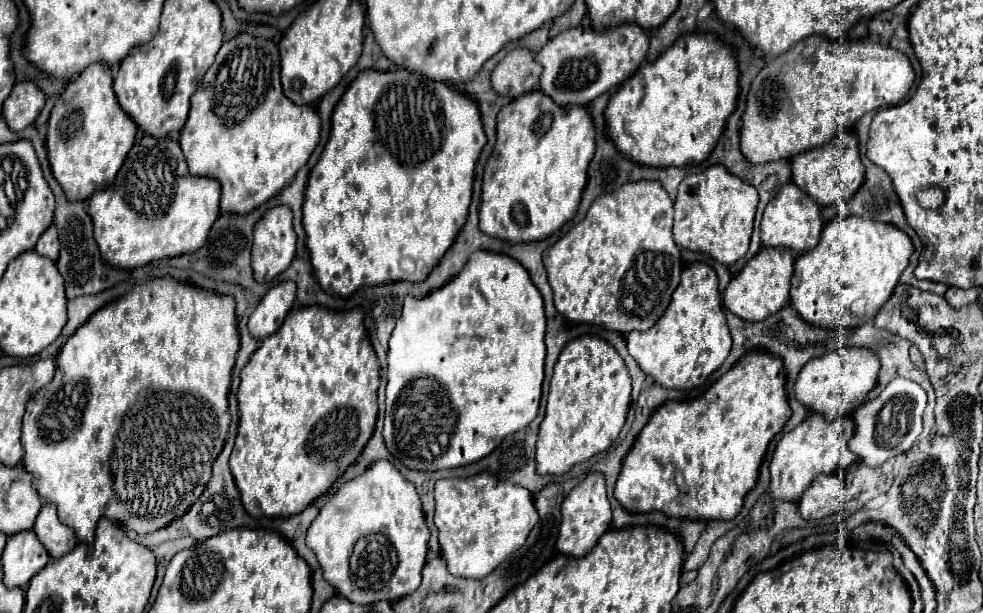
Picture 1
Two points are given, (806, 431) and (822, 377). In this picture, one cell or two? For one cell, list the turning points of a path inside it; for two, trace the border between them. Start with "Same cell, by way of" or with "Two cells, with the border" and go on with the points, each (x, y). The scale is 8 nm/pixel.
Two cells, with the border (809, 412), (822, 414), (823, 418), (828, 420), (829, 422), (834, 422), (836, 419), (842, 419), (842, 417), (851, 416)

